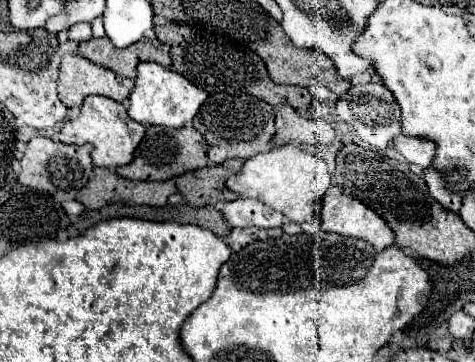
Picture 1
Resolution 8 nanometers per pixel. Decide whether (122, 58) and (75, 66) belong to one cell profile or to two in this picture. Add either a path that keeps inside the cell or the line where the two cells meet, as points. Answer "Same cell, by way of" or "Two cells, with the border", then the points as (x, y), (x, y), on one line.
Two cells, with the border (76, 53), (86, 57), (95, 65), (109, 68), (115, 73), (122, 74), (123, 77), (134, 78)

